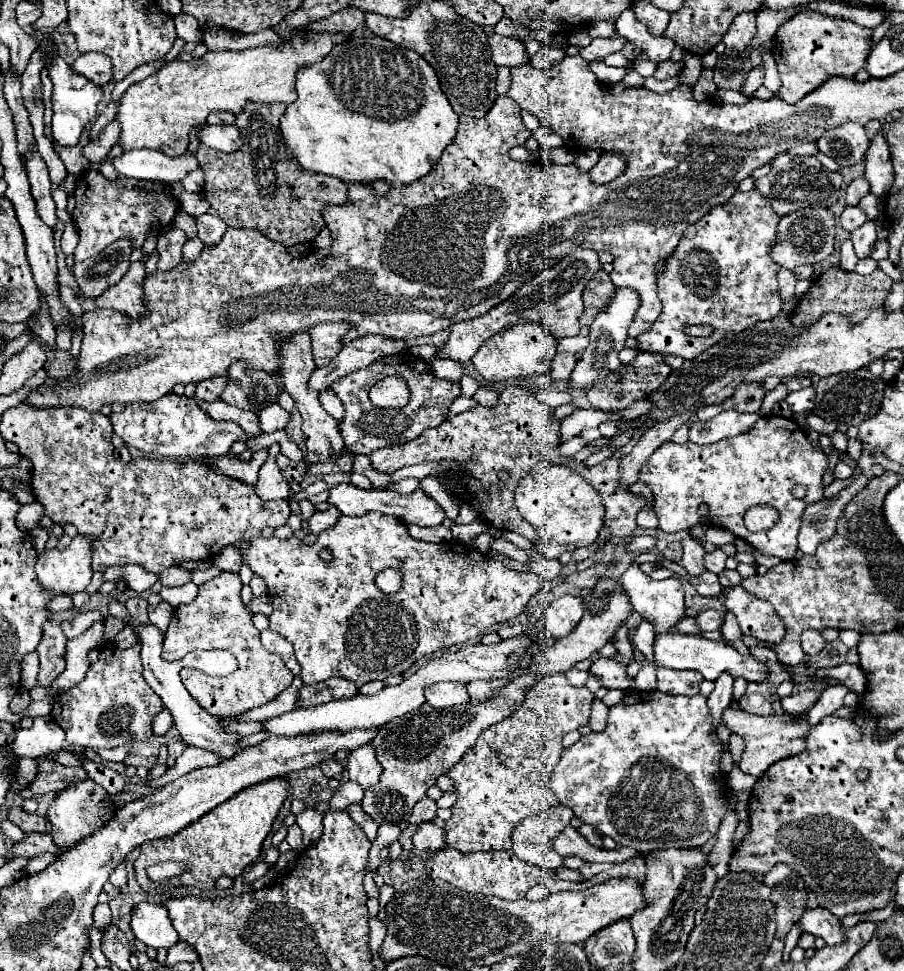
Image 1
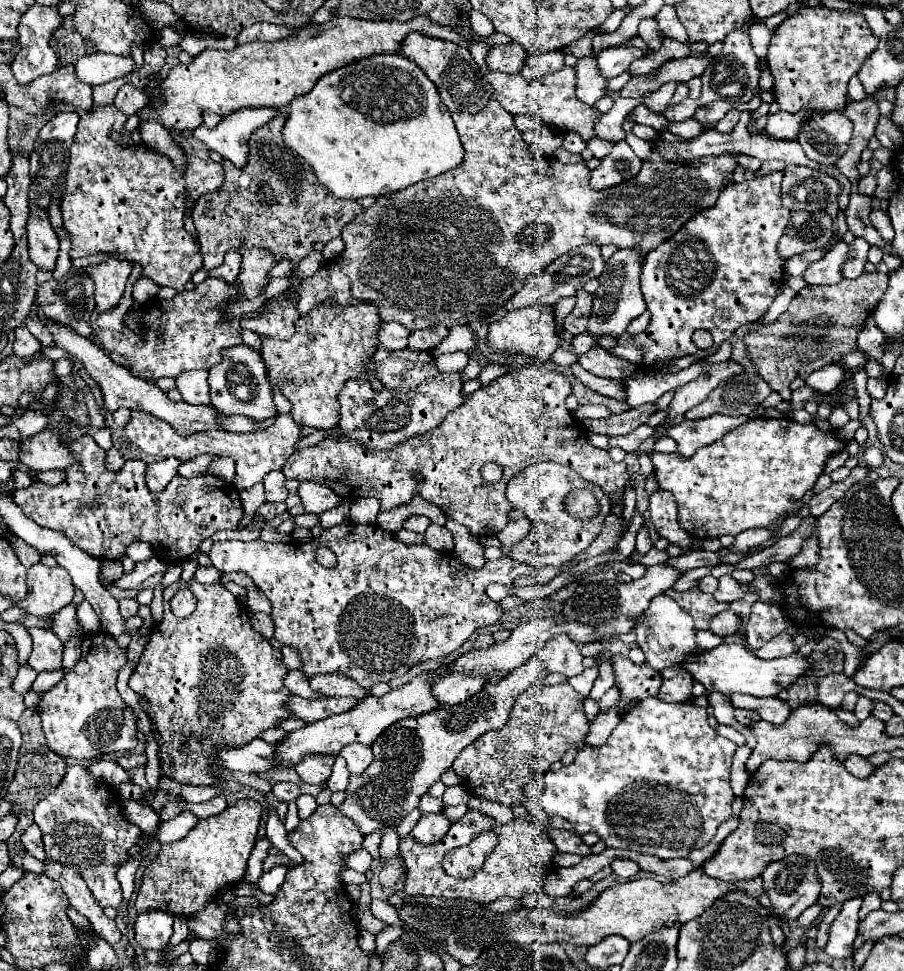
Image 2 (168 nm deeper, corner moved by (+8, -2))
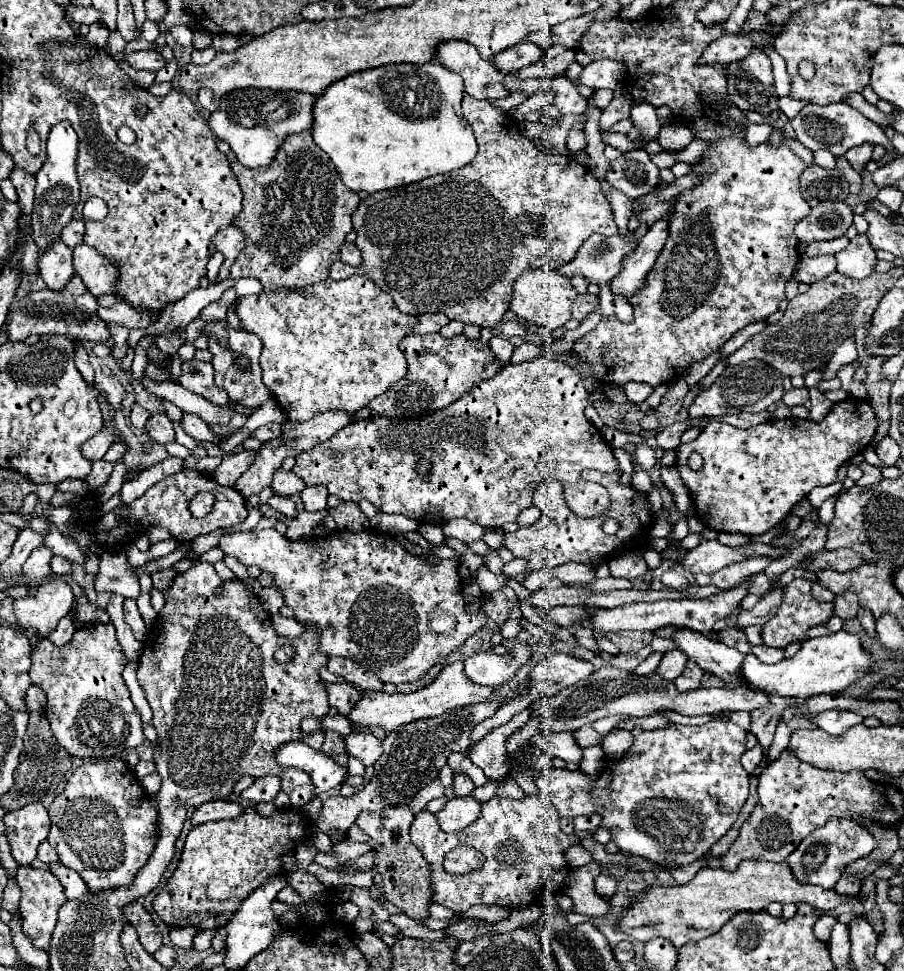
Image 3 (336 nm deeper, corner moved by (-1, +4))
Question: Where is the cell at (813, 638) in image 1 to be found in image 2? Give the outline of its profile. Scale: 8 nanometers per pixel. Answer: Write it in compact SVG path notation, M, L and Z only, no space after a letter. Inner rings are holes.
M782 632L782 634L778 634L778 636L774 636L770 642L766 642L766 646L762 646L762 648L758 648L758 650L754 650L754 656L758 656L758 658L768 658L768 660L772 660L772 658L782 658L782 656L790 656L790 654L794 654L798 648L796 648L796 644L794 644L794 640L786 634L786 632Z

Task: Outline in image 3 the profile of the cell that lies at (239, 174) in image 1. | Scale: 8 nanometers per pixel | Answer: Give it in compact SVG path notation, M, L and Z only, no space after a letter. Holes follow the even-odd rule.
M301 132L289 136L279 148L273 164L267 168L251 170L237 164L237 160L229 160L229 164L245 194L243 212L235 218L233 224L243 228L249 246L255 244L255 272L259 272L255 276L259 280L265 280L263 286L267 290L277 290L281 286L303 288L307 284L325 280L329 276L331 264L339 260L339 252L341 252L341 244L345 242L345 236L353 230L351 214L359 206L359 196L357 192L345 188L345 184L337 174L337 168L331 164L327 154L315 146L311 134Z

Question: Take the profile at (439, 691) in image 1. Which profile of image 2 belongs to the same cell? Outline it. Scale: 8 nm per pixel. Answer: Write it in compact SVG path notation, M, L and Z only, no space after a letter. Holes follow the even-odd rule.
M450 674L440 678L432 684L432 694L440 702L440 706L446 704L460 704L466 698L474 696L484 686L484 678L478 676L466 676L466 674Z

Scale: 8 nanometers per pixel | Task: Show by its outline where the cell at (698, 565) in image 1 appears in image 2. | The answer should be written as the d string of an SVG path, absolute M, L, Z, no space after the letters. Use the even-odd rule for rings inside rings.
M658 490L650 496L650 516L656 532L662 538L666 538L674 546L680 546L684 554L692 550L692 536L676 524L676 502L670 492Z

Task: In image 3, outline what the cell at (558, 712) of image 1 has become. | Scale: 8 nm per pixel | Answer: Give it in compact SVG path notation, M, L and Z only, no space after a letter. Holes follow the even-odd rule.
M459 846L457 852L449 852L445 856L445 870L451 874L467 874L471 870L477 870L479 864L483 864L485 858L473 848Z

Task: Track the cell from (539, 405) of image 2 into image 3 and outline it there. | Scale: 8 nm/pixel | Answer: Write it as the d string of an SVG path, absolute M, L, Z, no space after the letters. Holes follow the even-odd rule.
M537 356L521 364L507 364L493 378L481 380L467 396L461 396L455 404L439 412L409 420L369 416L351 422L331 440L301 452L293 472L305 486L323 484L329 494L341 500L369 500L381 512L403 514L419 524L441 524L453 518L467 518L483 528L501 528L507 522L515 522L523 508L529 508L533 490L543 480L557 480L563 484L567 506L575 514L585 518L599 516L607 512L607 492L603 486L583 480L581 470L593 468L613 472L619 466L601 432L585 418L583 412L587 406L589 394L581 378L569 366L559 360ZM421 460L431 462L431 470L423 478L417 472Z

